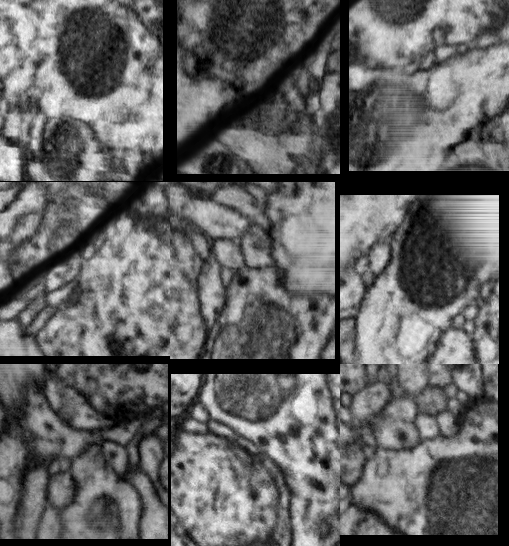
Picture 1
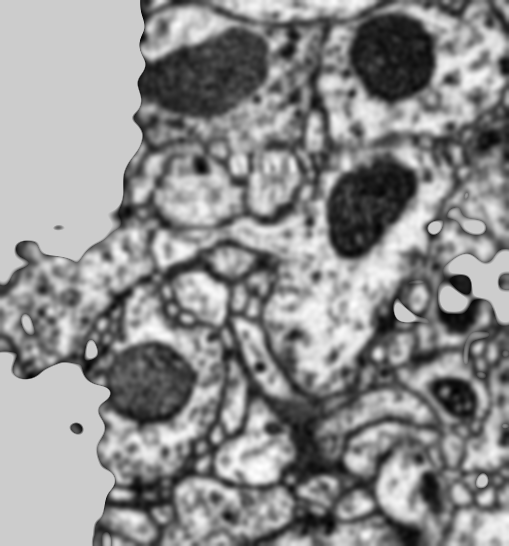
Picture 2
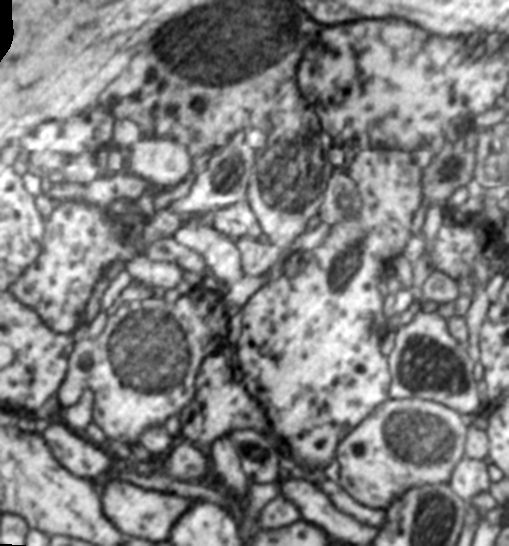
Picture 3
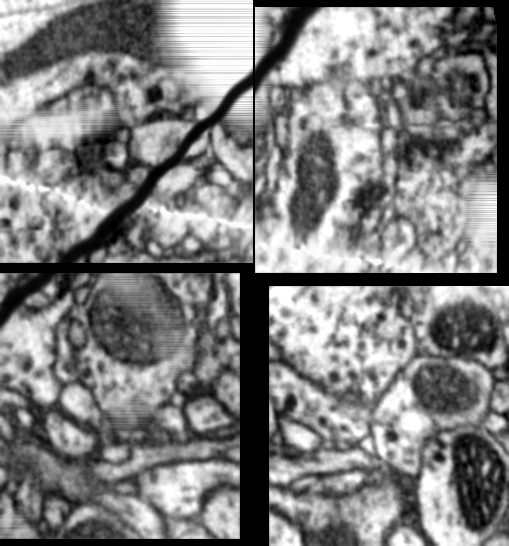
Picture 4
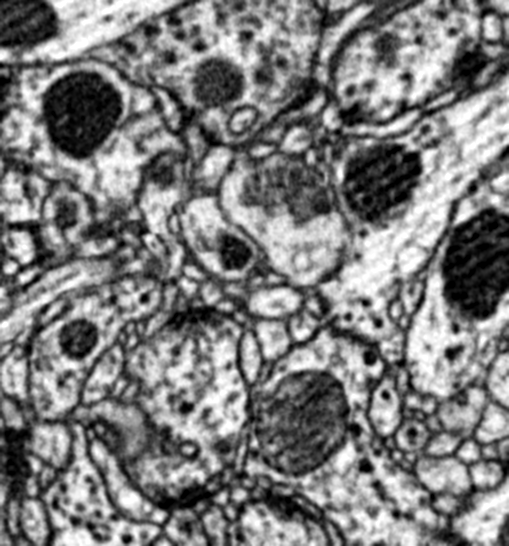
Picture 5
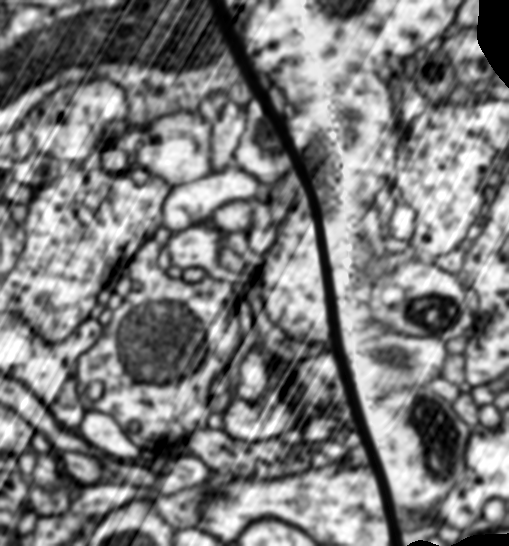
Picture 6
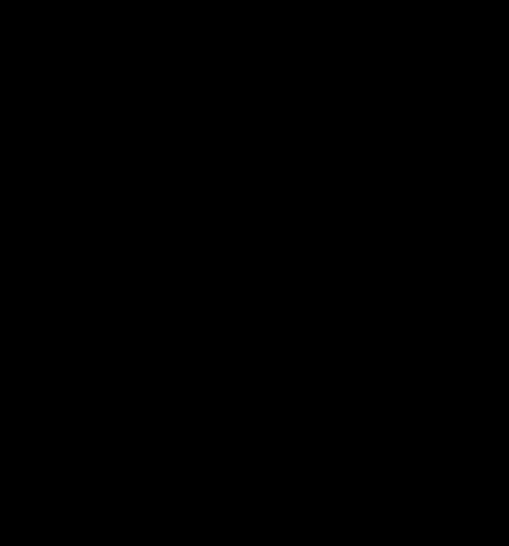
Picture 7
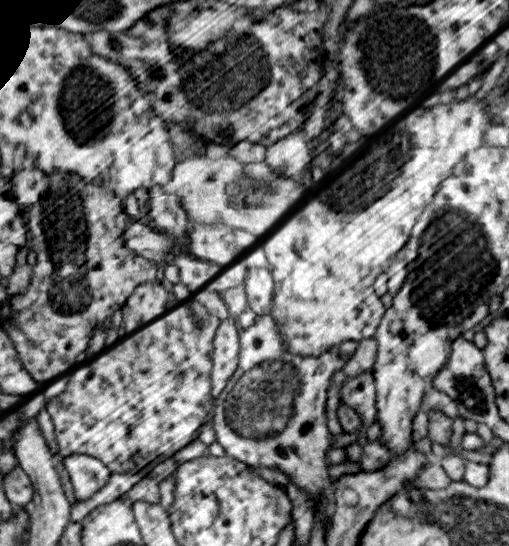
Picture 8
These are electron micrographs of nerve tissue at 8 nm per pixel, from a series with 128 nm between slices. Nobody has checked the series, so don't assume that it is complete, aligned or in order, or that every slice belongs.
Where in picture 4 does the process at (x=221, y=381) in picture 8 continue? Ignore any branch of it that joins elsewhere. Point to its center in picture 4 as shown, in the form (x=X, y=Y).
(x=231, y=392)

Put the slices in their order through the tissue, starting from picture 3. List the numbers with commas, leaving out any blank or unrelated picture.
3, 4, 6, 2, 8, 1, 5

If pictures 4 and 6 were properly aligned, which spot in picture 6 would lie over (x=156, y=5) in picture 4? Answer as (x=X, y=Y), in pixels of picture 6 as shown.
(x=158, y=12)

